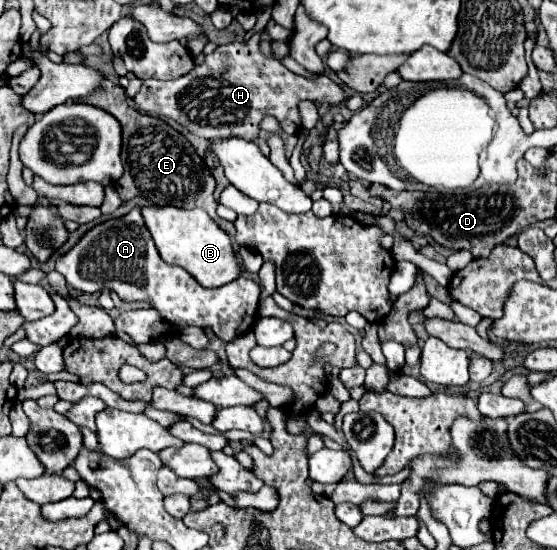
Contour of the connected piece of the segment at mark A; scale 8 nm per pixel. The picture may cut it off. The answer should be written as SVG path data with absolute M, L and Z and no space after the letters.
M137 208L121 218L111 218L87 230L67 254L57 258L55 270L67 278L69 286L81 292L101 292L109 288L117 292L121 300L147 302L159 310L163 320L175 324L177 328L211 328L227 342L241 332L247 332L257 316L261 288L255 280L241 276L219 288L203 288L183 268L161 260Z

